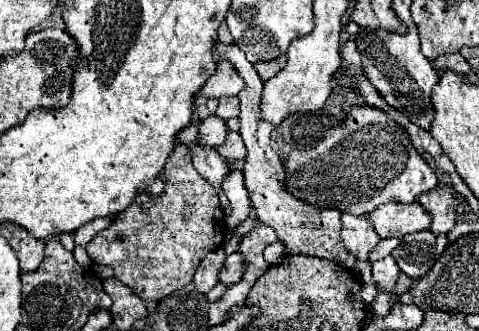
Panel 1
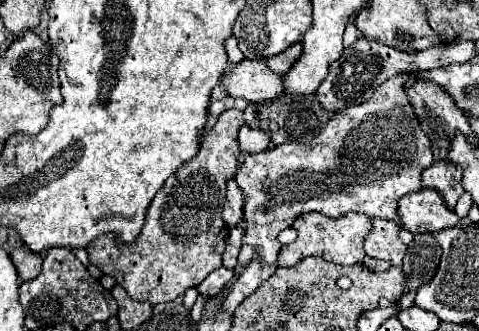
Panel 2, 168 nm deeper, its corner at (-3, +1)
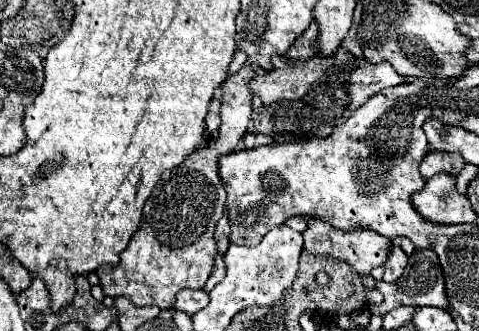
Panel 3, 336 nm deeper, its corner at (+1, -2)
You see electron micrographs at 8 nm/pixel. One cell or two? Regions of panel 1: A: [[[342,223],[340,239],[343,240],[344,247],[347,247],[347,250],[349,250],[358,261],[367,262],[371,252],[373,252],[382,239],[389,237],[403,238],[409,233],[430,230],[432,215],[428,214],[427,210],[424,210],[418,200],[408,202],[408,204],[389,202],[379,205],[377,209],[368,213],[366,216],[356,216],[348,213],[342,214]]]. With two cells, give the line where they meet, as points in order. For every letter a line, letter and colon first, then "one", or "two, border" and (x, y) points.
A: two, border (366, 216), (375, 231), (382, 238)

